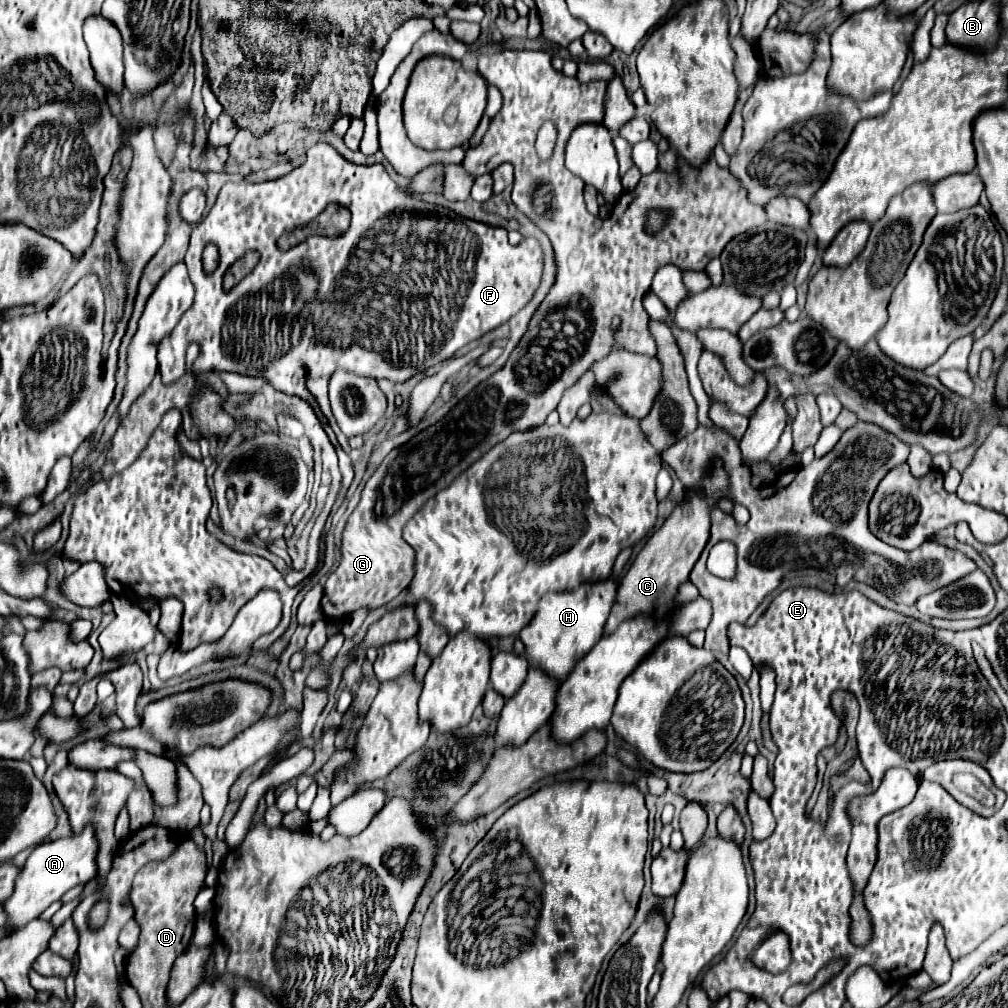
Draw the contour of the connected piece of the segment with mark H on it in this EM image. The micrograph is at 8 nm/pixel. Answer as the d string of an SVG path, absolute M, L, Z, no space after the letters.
M609 577L601 583L585 583L577 591L545 595L531 623L519 633L529 665L545 671L545 675L551 679L563 681L573 671L577 661L583 659L583 655L587 655L587 651L591 651L593 645L601 639L605 621L615 603L615 593L617 581Z

